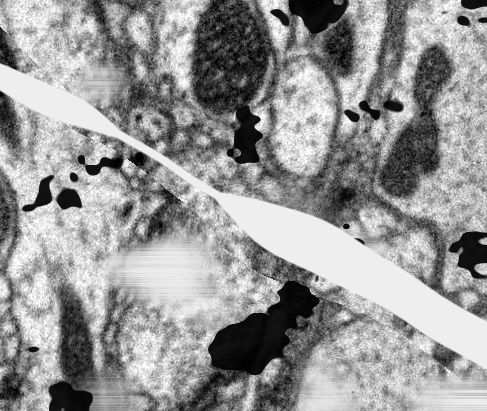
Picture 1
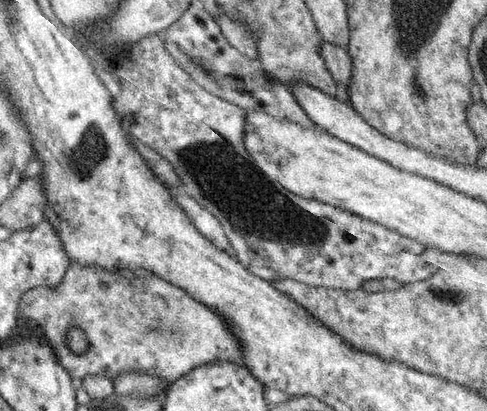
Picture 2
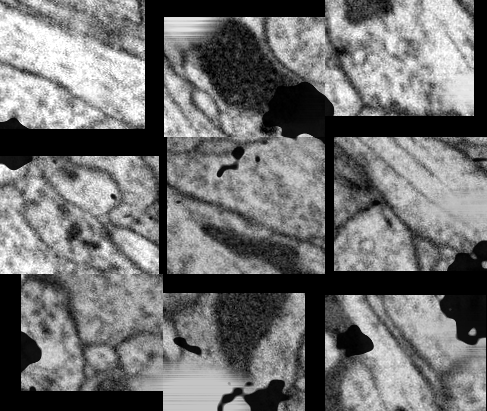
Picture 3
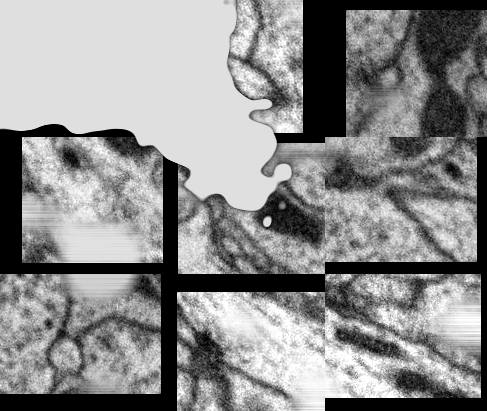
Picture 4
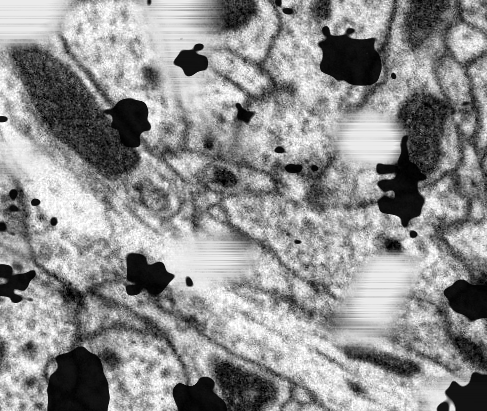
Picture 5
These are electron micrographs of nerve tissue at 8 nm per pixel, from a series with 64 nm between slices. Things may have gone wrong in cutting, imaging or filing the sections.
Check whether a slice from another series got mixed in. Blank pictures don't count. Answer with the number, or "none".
1

